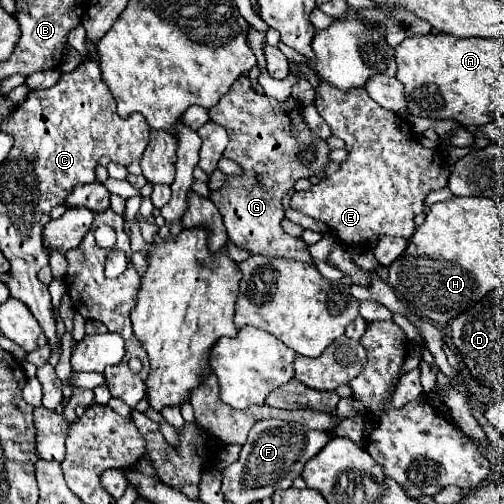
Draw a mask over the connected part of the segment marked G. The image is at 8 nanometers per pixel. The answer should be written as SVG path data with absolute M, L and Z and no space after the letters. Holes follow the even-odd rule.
M240 77L240 81L232 85L220 103L208 111L208 115L210 121L228 131L230 141L224 157L236 161L244 173L242 177L228 177L224 189L212 191L210 199L218 207L228 229L228 237L234 245L250 251L250 255L284 257L314 265L310 253L306 251L306 243L298 237L288 237L280 227L280 221L284 219L280 201L286 191L292 189L296 179L316 175L328 163L330 153L324 139L306 127L300 109L300 103L292 101L292 97L288 101L260 97L254 93L250 79ZM306 147L314 149L314 159L310 163L300 163L298 155Z

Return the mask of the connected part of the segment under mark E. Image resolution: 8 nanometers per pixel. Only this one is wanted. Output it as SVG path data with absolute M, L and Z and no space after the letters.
M320 79L316 87L314 107L320 113L320 117L328 123L332 135L344 139L348 157L340 163L340 169L336 173L324 177L318 185L310 187L308 191L294 193L290 199L290 207L312 219L326 223L336 235L336 239L348 249L362 249L372 241L372 237L382 235L402 237L408 241L416 229L412 219L416 213L424 209L426 195L448 185L450 171L442 167L442 153L436 149L422 147L416 135L412 135L412 125L400 115L382 109L376 101L368 97L364 87L340 91L328 81Z

